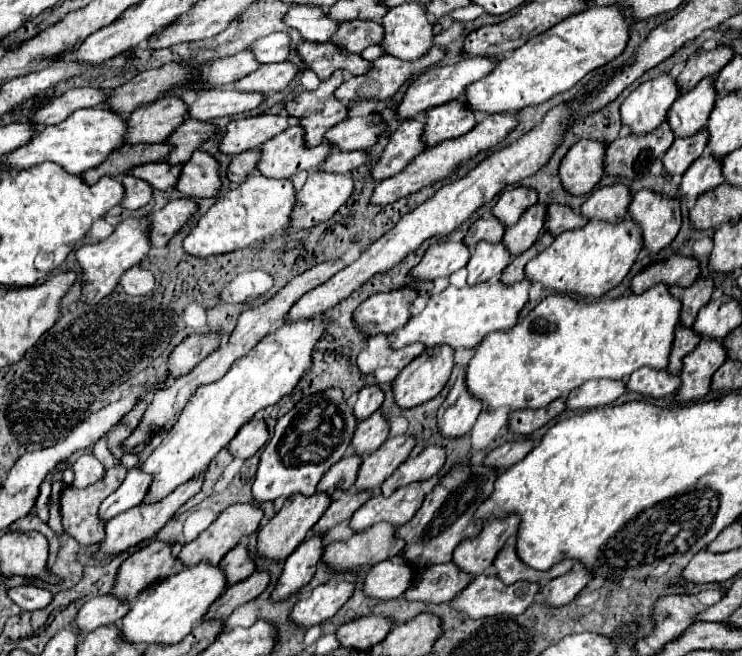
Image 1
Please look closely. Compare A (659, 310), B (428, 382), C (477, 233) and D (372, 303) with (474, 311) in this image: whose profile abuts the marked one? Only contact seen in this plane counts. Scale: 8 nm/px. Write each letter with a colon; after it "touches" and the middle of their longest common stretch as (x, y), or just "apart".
A: touches (496, 331)
B: touches (442, 343)
C: apart
D: touches (404, 325)

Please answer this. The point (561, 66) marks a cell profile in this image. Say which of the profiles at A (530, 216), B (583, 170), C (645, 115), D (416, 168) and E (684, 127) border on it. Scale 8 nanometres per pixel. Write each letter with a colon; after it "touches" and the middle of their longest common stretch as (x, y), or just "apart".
A: apart
B: apart
C: apart
D: touches (499, 113)
E: apart

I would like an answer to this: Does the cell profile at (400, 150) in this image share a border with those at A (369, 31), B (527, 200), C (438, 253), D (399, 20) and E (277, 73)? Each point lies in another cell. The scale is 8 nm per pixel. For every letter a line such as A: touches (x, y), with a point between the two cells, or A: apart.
A: apart
B: apart
C: apart
D: apart
E: apart

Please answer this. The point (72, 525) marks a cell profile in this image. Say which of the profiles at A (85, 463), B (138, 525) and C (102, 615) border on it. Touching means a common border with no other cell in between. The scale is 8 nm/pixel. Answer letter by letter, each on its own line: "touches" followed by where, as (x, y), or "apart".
A: touches (90, 483)
B: touches (105, 533)
C: apart

